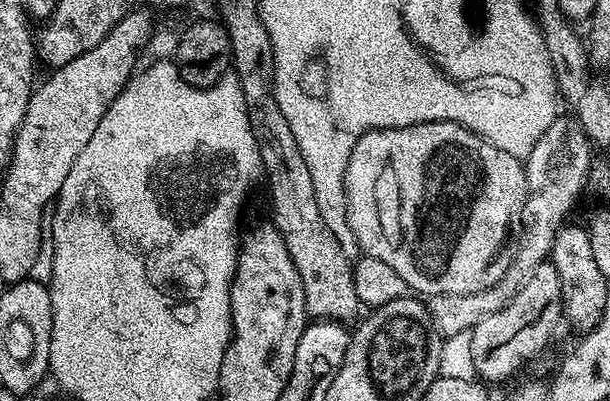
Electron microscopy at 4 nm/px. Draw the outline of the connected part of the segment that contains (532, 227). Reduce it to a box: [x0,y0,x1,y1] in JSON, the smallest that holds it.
[430,174,588,336]

